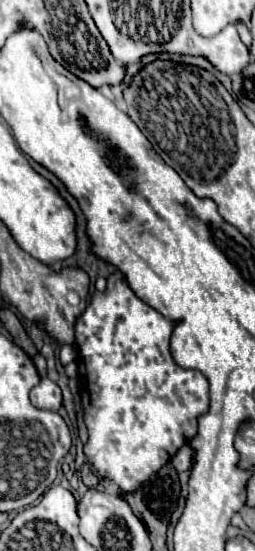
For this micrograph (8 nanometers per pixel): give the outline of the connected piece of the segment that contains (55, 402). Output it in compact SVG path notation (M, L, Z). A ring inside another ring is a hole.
M42 378L36 388L30 392L30 400L38 408L58 410L62 406L62 393L58 385L48 378Z

